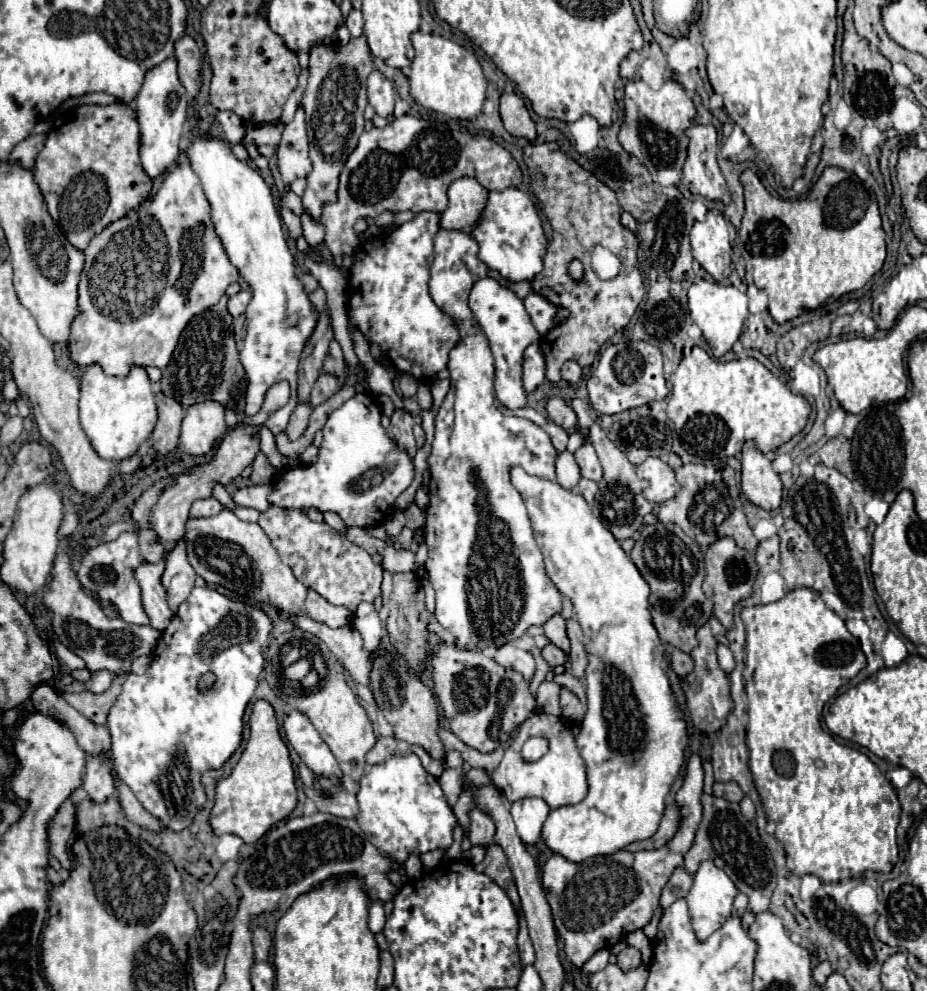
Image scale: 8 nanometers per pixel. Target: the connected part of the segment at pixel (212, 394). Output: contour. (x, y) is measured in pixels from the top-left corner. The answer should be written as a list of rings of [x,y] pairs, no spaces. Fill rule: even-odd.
[[[222,296],[216,306],[204,310],[202,314],[194,316],[188,322],[176,346],[172,364],[162,374],[160,390],[180,400],[184,408],[200,400],[218,400],[220,404],[234,408],[240,414],[240,418],[244,418],[242,406],[244,406],[246,380],[244,380],[244,368],[238,360],[238,350],[232,334],[232,316],[226,308],[226,302],[228,296]]]

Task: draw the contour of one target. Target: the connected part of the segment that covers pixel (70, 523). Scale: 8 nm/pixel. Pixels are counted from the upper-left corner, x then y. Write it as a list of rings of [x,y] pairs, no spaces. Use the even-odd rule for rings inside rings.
[[[68,512],[64,514],[62,518],[62,528],[60,528],[60,536],[70,536],[78,526],[78,516],[74,512]]]

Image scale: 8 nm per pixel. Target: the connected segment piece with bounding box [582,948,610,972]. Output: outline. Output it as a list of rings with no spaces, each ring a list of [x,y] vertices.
[[[606,948],[598,950],[598,952],[582,966],[582,972],[598,972],[598,970],[602,970],[602,968],[608,964],[608,956],[610,956],[610,952],[608,952]]]

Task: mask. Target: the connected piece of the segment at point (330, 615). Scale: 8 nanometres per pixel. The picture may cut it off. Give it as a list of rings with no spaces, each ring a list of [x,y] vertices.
[[[310,590],[308,596],[306,596],[306,614],[316,620],[316,622],[322,622],[330,628],[342,628],[342,626],[348,626],[350,620],[352,620],[352,614],[344,608],[344,606],[334,606],[330,604],[328,600],[324,600],[318,592]]]

